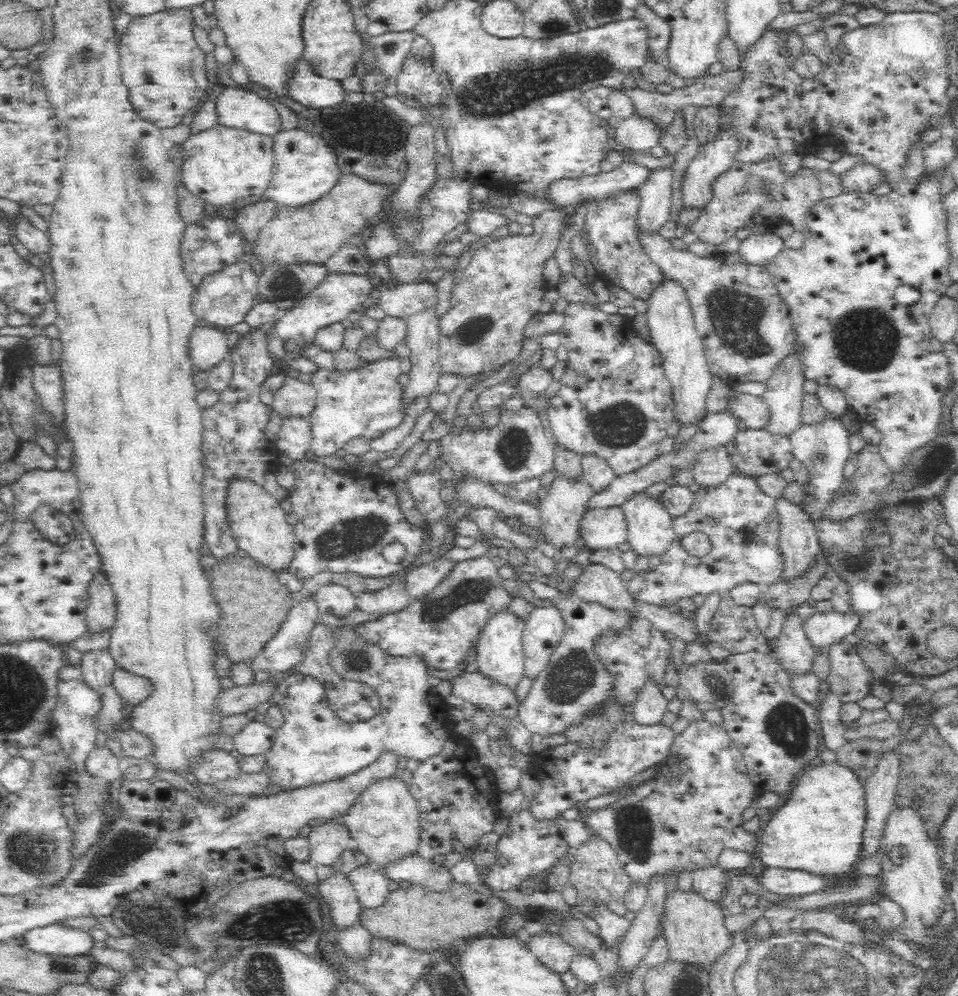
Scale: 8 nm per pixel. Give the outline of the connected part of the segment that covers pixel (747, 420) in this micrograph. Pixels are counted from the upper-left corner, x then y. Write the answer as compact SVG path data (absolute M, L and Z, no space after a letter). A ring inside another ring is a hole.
M730 386L727 408L732 414L742 419L748 429L761 429L768 420L766 403L761 396L754 396L744 392L736 392Z

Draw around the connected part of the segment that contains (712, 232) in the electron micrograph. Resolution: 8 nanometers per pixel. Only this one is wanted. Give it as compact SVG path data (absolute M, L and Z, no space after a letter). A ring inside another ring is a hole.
M770 157L756 164L733 165L714 184L714 198L688 227L698 236L698 242L718 246L735 236L739 228L763 224L771 229L782 223L790 224L793 230L802 231L806 214L821 199L820 182L814 170L802 167L793 178L779 169L779 160Z

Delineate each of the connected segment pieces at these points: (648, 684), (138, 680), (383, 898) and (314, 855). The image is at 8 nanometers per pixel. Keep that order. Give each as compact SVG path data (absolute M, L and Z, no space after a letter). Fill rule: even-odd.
M651 672L644 676L642 686L640 686L634 700L635 711L633 714L640 724L661 722L663 713L667 710L666 705L669 702L662 693L662 687L663 685L660 685L660 682Z
M117 668L113 674L113 685L123 698L124 704L137 707L157 689L155 682L147 676L134 674L122 668Z
M371 862L355 868L347 877L354 885L360 908L374 910L386 904L393 884L384 876L381 864Z
M329 820L313 826L307 836L310 862L316 867L331 868L341 852L351 843L347 826L340 820Z

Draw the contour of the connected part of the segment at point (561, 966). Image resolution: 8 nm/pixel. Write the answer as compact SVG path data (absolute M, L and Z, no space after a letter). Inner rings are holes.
M539 932L532 936L527 949L540 964L558 975L569 972L570 964L576 955L573 947L560 935L547 932Z

